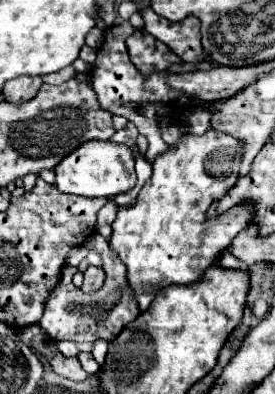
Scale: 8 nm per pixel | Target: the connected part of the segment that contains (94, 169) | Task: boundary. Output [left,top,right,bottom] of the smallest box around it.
[55,141,137,197]

